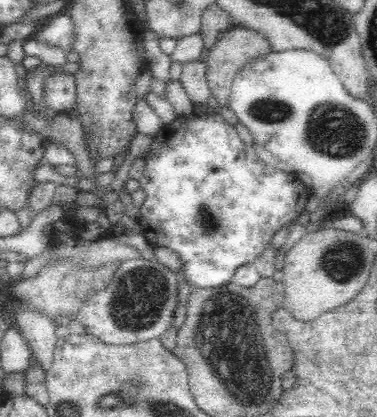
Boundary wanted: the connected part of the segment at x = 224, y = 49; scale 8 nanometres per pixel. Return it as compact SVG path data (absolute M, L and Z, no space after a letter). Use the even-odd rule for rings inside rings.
M233 25L222 39L218 39L214 46L206 50L204 61L206 63L206 79L210 88L211 97L218 101L221 107L228 106L228 99L232 93L232 84L238 73L252 60L267 55L273 50L270 44L256 32L241 26Z

